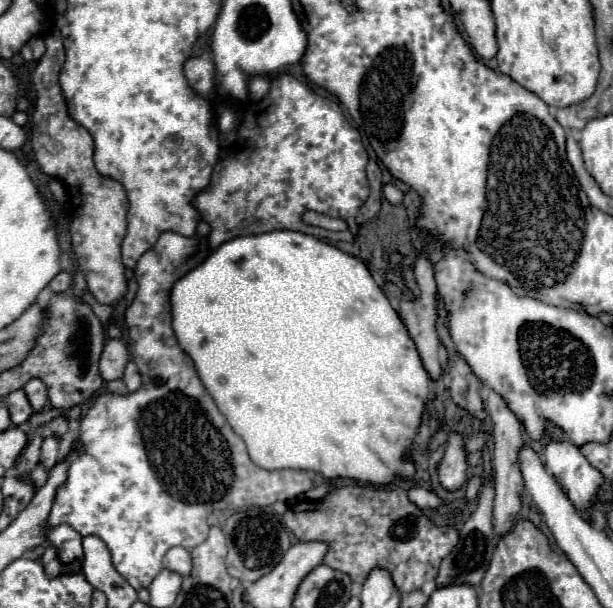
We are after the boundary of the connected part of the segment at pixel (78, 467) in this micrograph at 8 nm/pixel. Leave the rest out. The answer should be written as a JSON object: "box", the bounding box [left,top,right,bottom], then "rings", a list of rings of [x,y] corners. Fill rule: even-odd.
{"box":[50,226,312,588],"rings":[[[204,226],[204,232],[198,230],[196,236],[180,236],[176,232],[162,232],[156,246],[152,250],[148,250],[140,260],[138,260],[138,266],[134,270],[136,274],[136,282],[138,282],[138,292],[136,292],[136,298],[132,302],[132,306],[126,310],[126,324],[128,324],[128,350],[132,354],[132,360],[136,362],[140,374],[142,374],[142,386],[134,392],[134,394],[126,394],[126,396],[116,396],[116,394],[110,394],[110,392],[104,392],[100,394],[92,408],[88,410],[88,414],[82,418],[80,422],[80,432],[78,432],[78,440],[84,444],[84,450],[82,452],[72,452],[68,454],[68,462],[70,462],[70,470],[68,470],[68,480],[62,488],[58,488],[56,492],[56,500],[54,500],[54,506],[52,506],[52,512],[50,512],[50,526],[60,526],[60,524],[68,524],[72,526],[76,532],[80,532],[82,536],[88,536],[88,534],[96,534],[100,536],[106,546],[110,548],[112,552],[112,562],[116,566],[116,570],[136,588],[148,588],[154,580],[154,576],[162,570],[162,556],[172,548],[172,546],[184,546],[186,550],[192,550],[194,546],[198,546],[200,542],[204,542],[204,538],[208,536],[208,514],[212,510],[242,510],[242,508],[248,508],[248,506],[270,506],[278,500],[286,502],[286,500],[294,500],[296,496],[308,492],[312,488],[312,480],[308,476],[308,472],[304,470],[276,470],[276,472],[268,472],[260,466],[256,466],[250,458],[248,458],[248,452],[246,452],[246,446],[242,442],[240,436],[234,434],[234,430],[230,428],[228,430],[228,422],[226,418],[220,414],[220,410],[216,408],[212,396],[206,392],[204,384],[200,382],[198,374],[196,374],[196,368],[192,366],[192,360],[188,358],[188,354],[184,354],[184,350],[178,346],[176,342],[176,336],[172,332],[172,314],[170,314],[170,288],[174,286],[176,280],[180,280],[184,274],[188,274],[190,270],[194,270],[198,264],[202,264],[206,260],[206,256],[210,254],[210,248],[208,248],[208,230]]]}

